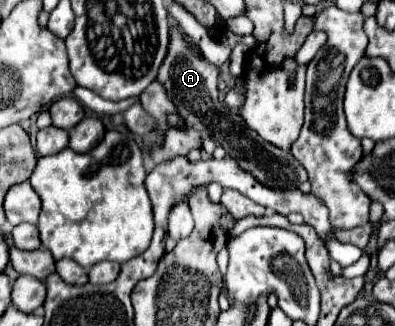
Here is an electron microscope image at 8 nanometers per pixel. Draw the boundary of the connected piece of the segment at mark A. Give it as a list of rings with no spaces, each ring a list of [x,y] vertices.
[[[177,26],[171,28],[169,52],[159,68],[157,80],[163,82],[169,98],[183,116],[185,126],[201,132],[203,136],[215,138],[215,142],[223,146],[227,154],[237,158],[239,166],[251,172],[259,182],[271,188],[287,190],[287,188],[299,188],[307,180],[307,172],[303,170],[303,166],[299,166],[299,162],[295,162],[295,158],[289,152],[283,152],[277,146],[271,146],[269,142],[259,138],[255,130],[247,128],[241,116],[223,112],[223,104],[219,102],[219,90],[217,90],[217,80],[219,80],[217,66],[207,64],[205,58],[197,58],[191,50],[187,50],[187,42]]]

